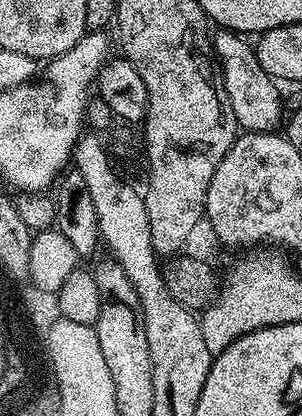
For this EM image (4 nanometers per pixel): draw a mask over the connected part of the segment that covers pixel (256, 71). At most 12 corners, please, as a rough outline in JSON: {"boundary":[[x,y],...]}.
{"boundary":[[215,30],[212,55],[243,132],[283,122],[279,84],[254,47]]}

